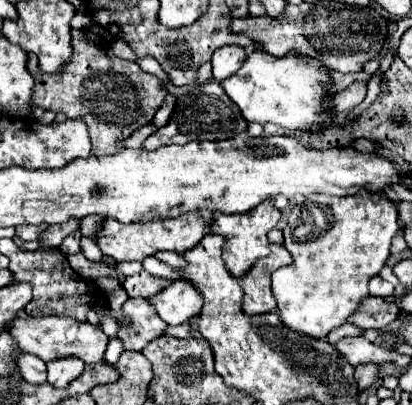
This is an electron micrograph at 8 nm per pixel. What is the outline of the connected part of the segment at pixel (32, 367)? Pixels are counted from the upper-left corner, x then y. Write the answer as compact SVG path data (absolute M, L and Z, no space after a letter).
M19 353L17 355L17 371L25 381L33 383L45 383L45 363L37 357L29 357L29 353Z

